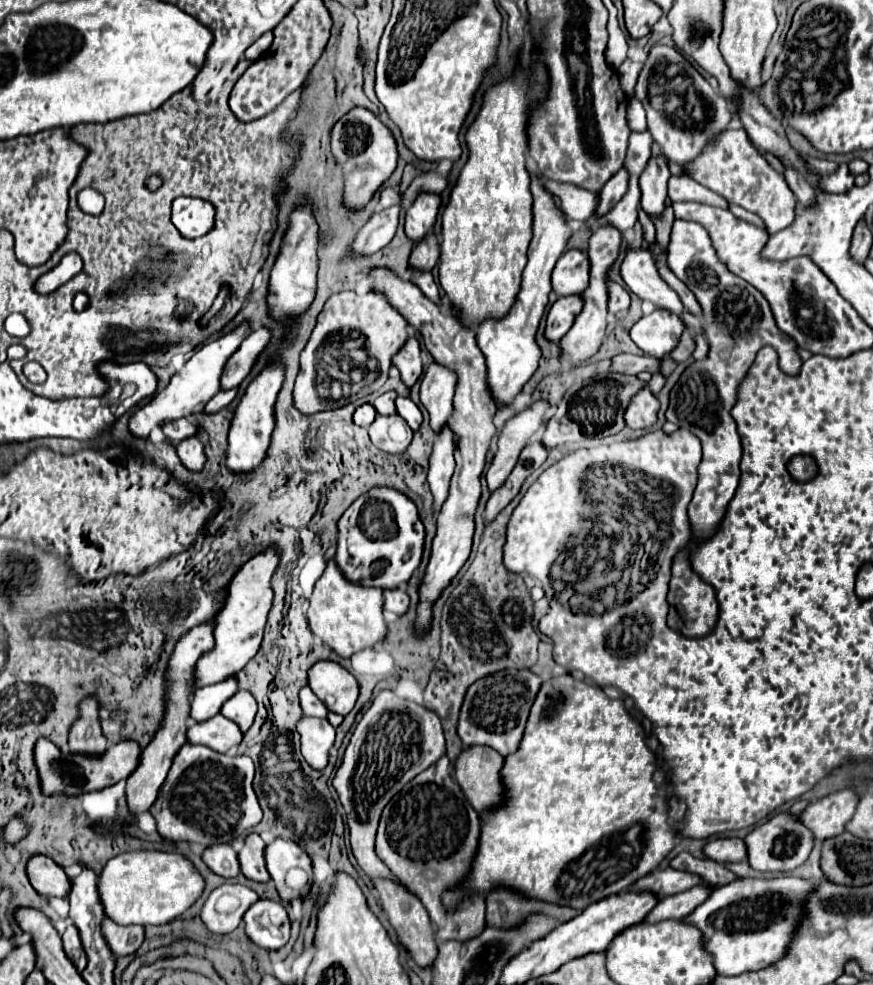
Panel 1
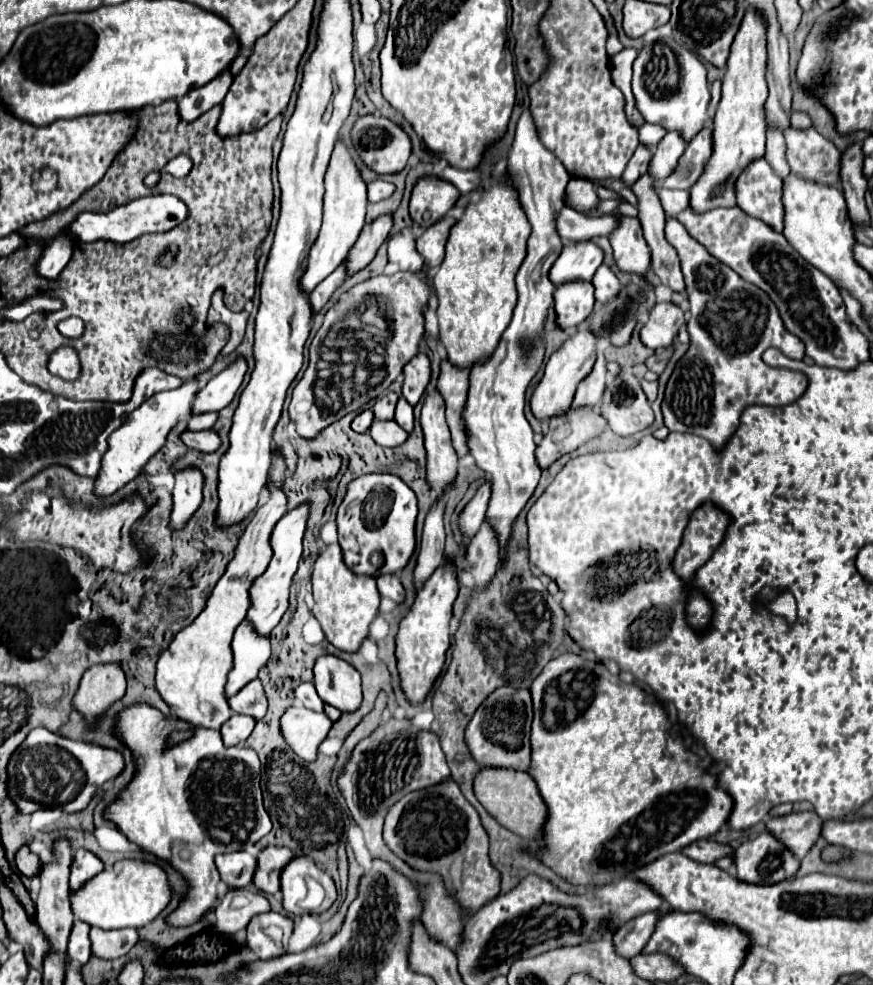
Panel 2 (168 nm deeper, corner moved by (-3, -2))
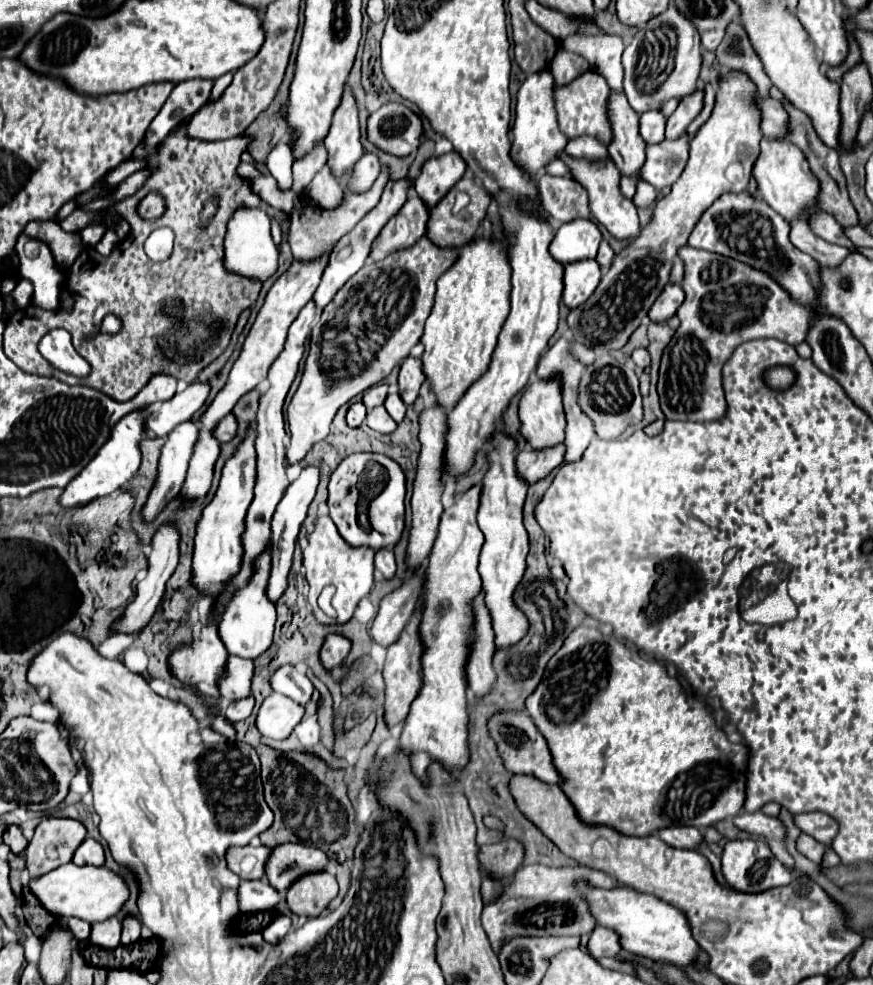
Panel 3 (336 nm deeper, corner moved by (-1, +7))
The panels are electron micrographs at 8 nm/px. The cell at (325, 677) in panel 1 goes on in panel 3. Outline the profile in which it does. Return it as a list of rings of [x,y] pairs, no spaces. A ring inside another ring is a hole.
[[[329,634],[325,638],[325,644],[323,644],[321,654],[319,654],[323,668],[329,670],[329,672],[335,670],[335,668],[341,668],[347,654],[349,654],[349,648],[351,648],[351,644],[349,644],[349,640],[345,636]]]

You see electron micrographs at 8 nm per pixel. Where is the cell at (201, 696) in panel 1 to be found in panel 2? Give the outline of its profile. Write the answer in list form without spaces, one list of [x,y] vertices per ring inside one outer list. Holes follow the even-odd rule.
[[[243,619],[241,625],[235,629],[231,647],[233,647],[233,655],[235,655],[235,659],[233,659],[235,665],[229,673],[229,681],[225,687],[227,697],[235,695],[243,685],[253,681],[257,677],[259,669],[271,657],[269,637],[259,635],[247,619]]]

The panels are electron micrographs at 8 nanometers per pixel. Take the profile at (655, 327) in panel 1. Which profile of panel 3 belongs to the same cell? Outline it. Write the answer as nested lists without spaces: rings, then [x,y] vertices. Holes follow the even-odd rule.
[[[667,284],[667,288],[663,288],[663,292],[659,294],[659,298],[655,300],[655,304],[649,310],[649,318],[655,324],[667,322],[671,316],[677,314],[677,308],[683,304],[685,300],[685,292],[679,284]]]

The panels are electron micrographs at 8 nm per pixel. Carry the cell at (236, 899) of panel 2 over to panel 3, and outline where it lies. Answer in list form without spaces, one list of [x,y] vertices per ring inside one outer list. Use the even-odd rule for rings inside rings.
[[[265,878],[261,880],[251,880],[251,882],[241,882],[237,890],[237,902],[239,902],[239,912],[263,912],[271,910],[279,902],[279,894],[275,888],[267,884]]]

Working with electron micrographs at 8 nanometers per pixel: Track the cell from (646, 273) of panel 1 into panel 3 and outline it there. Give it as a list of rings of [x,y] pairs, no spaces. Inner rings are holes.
[[[565,152],[559,158],[571,168],[571,176],[587,188],[589,198],[591,198],[591,212],[611,232],[611,236],[617,238],[617,240],[625,240],[625,242],[637,238],[639,232],[641,232],[637,208],[635,208],[635,204],[631,200],[627,200],[627,198],[621,196],[621,192],[619,192],[619,178],[621,176],[619,176],[619,170],[615,168],[615,164],[611,160],[607,164],[605,162],[573,160]]]

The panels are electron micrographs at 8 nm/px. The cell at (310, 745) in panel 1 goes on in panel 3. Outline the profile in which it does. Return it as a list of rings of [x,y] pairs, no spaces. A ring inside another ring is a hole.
[[[273,692],[267,696],[257,714],[257,728],[265,738],[285,740],[293,734],[295,726],[303,720],[305,708],[291,698]]]

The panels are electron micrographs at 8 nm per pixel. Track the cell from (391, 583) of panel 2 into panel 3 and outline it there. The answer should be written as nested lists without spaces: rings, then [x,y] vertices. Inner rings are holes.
[[[391,548],[375,554],[375,568],[377,568],[387,580],[395,576],[397,566],[395,566],[395,558],[393,558],[393,550],[391,550]]]

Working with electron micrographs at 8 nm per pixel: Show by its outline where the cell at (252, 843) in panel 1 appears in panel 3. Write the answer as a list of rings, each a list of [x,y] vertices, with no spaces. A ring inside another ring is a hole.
[[[293,842],[279,844],[271,850],[271,856],[265,864],[265,878],[275,890],[285,892],[303,872],[323,870],[325,860],[327,856],[317,848]]]

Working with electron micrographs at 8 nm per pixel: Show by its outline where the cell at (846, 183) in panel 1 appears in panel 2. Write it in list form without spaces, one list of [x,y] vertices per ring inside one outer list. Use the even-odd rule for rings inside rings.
[[[787,129],[783,131],[787,141],[787,163],[791,173],[801,177],[839,185],[839,149],[823,135],[809,129]]]

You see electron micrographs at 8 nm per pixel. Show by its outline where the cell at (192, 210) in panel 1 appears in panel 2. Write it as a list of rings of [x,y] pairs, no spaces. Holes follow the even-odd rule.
[[[149,195],[149,197],[141,197],[135,199],[127,205],[115,207],[109,213],[81,213],[73,223],[71,223],[71,233],[75,239],[83,241],[83,243],[93,243],[93,241],[113,241],[113,243],[129,243],[145,233],[159,233],[161,231],[169,231],[175,225],[183,223],[187,217],[187,207],[181,199],[173,197],[173,195],[163,195],[159,199],[159,195]]]

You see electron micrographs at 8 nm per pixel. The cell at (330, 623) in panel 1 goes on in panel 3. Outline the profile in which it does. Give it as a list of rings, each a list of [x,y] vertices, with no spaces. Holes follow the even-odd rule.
[[[321,516],[317,520],[315,530],[309,536],[309,544],[303,550],[303,566],[305,566],[305,578],[309,584],[309,604],[311,604],[313,614],[319,624],[331,624],[329,616],[325,616],[317,606],[317,598],[319,598],[321,590],[331,584],[337,588],[335,598],[333,598],[333,608],[337,612],[335,622],[345,624],[353,618],[353,612],[355,612],[359,600],[369,596],[369,592],[373,588],[373,556],[375,556],[375,552],[371,552],[371,548],[351,548],[339,536],[339,532],[337,532],[335,524],[329,520],[329,516]]]

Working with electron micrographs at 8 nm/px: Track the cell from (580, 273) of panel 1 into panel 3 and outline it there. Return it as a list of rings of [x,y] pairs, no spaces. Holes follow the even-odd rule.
[[[585,218],[571,220],[559,228],[549,252],[559,264],[571,264],[579,260],[589,260],[597,256],[601,244],[599,228]]]

